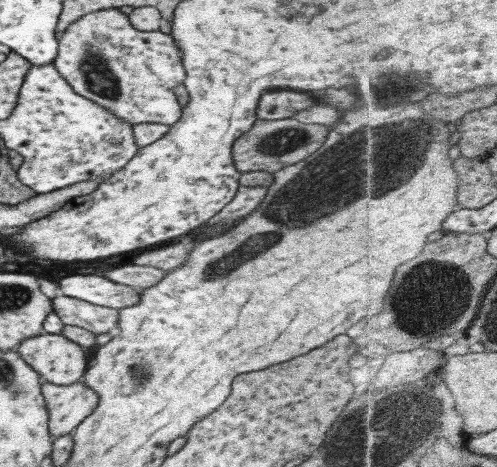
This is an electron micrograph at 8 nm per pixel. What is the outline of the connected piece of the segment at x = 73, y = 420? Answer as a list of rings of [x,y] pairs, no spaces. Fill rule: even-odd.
[[[80,380],[71,386],[41,383],[53,439],[71,434],[97,408],[99,395]]]

